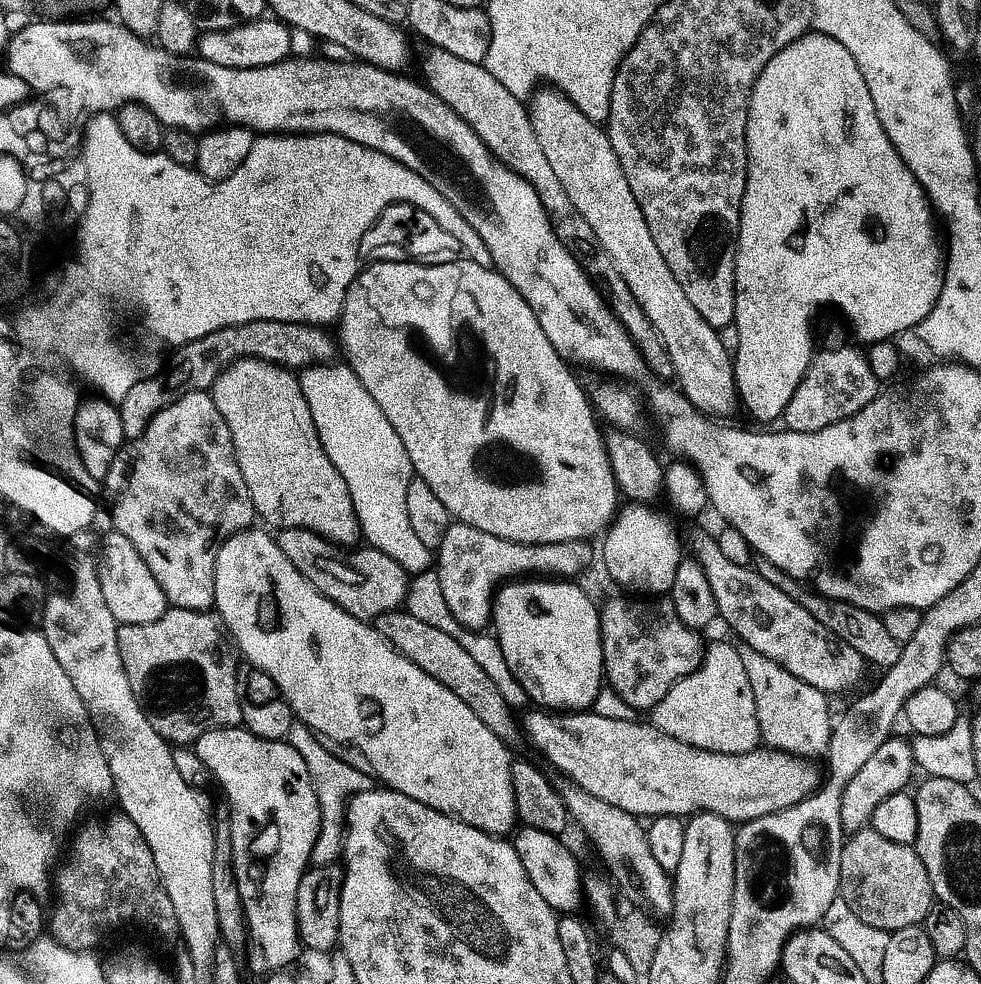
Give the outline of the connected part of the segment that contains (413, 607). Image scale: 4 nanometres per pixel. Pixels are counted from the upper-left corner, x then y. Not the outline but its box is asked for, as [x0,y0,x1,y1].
[405,571,527,710]

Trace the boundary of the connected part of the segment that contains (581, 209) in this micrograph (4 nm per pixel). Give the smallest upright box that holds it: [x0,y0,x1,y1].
[530,90,738,418]

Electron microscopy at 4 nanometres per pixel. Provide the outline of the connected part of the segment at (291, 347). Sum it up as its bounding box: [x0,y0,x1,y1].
[118,322,339,441]

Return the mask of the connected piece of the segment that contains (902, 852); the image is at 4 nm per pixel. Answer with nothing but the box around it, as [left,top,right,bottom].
[840,826,937,934]

